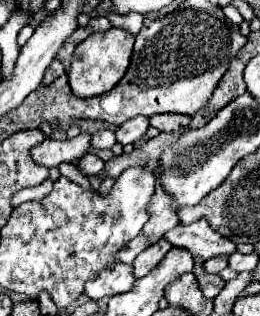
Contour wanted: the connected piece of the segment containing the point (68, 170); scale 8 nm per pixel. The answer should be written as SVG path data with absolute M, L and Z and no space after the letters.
M62 163L59 165L59 171L62 176L70 179L72 182L77 183L85 190L92 189L88 178L80 173L78 167L73 163Z

